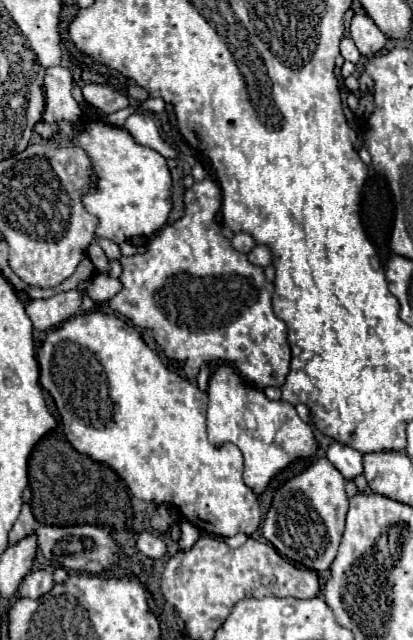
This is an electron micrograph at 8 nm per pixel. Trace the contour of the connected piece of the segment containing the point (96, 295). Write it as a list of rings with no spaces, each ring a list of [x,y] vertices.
[[[96,274],[92,286],[88,288],[88,294],[94,302],[108,302],[116,292],[120,292],[120,288],[122,288],[122,284],[118,278]]]

